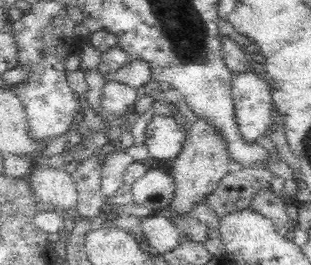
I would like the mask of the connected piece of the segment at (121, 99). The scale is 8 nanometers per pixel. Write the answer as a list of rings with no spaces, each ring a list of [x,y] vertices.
[[[106,81],[102,88],[101,116],[106,123],[115,121],[134,107],[138,89],[123,82]]]

